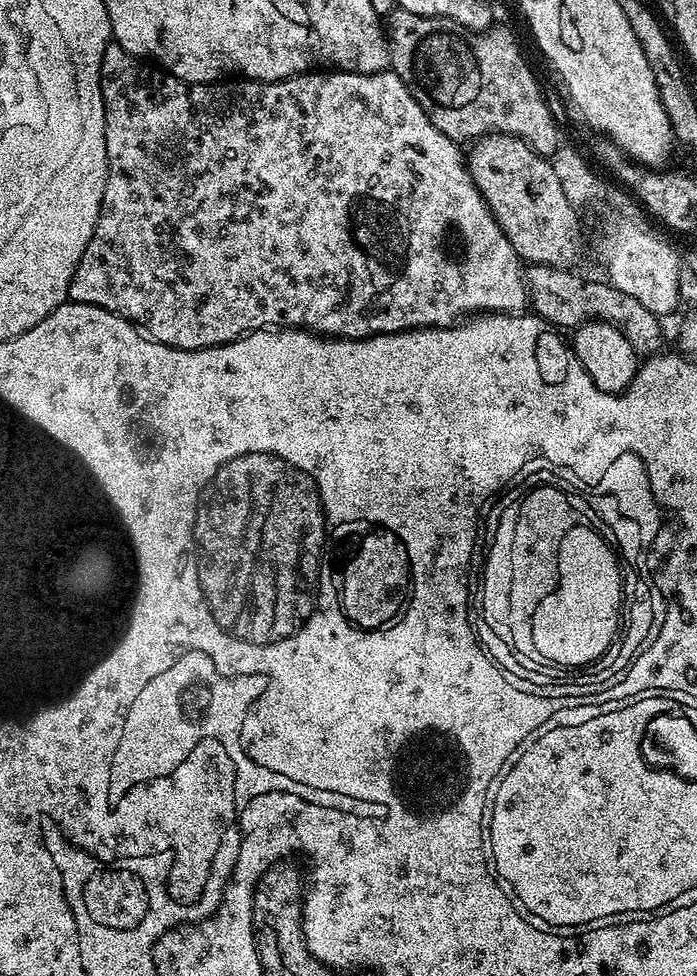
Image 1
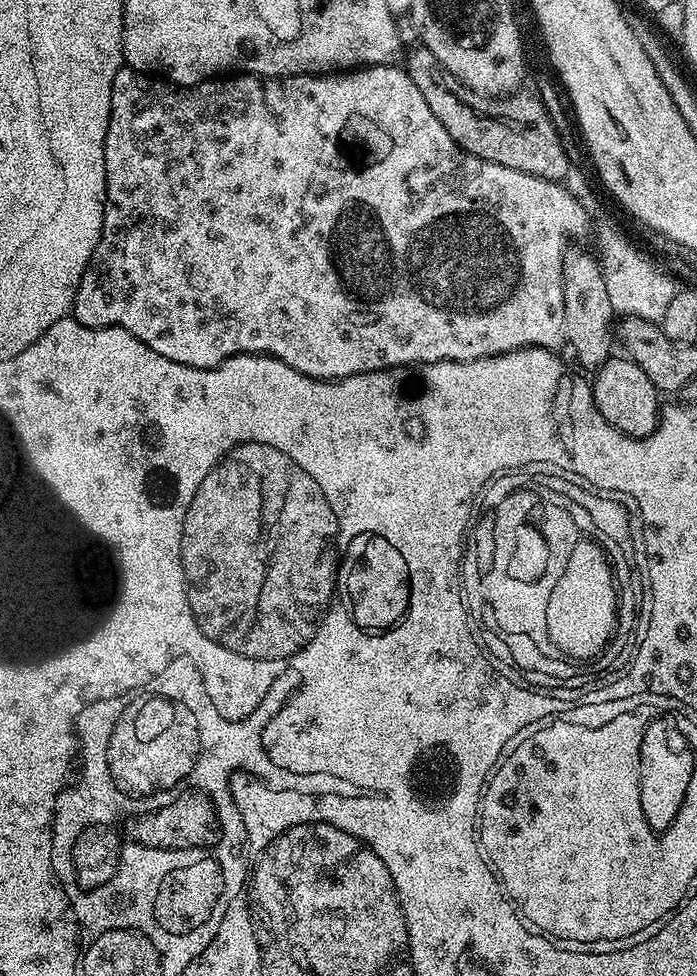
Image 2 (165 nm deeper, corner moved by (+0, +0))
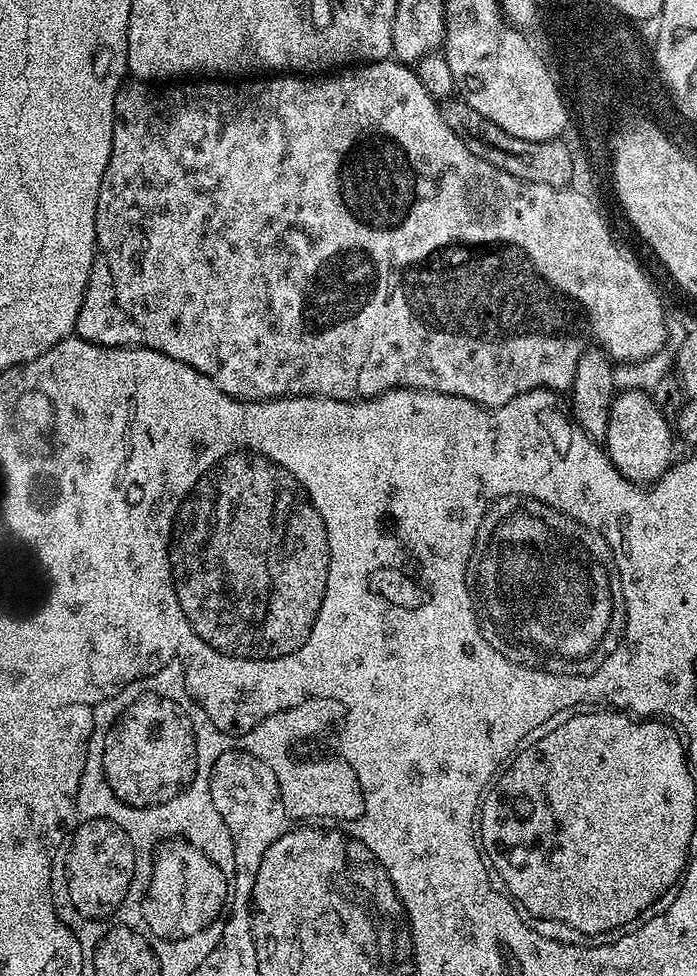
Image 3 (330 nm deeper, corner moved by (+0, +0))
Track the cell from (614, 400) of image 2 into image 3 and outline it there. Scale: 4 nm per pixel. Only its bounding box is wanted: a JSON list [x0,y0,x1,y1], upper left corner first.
[606,391,674,486]

